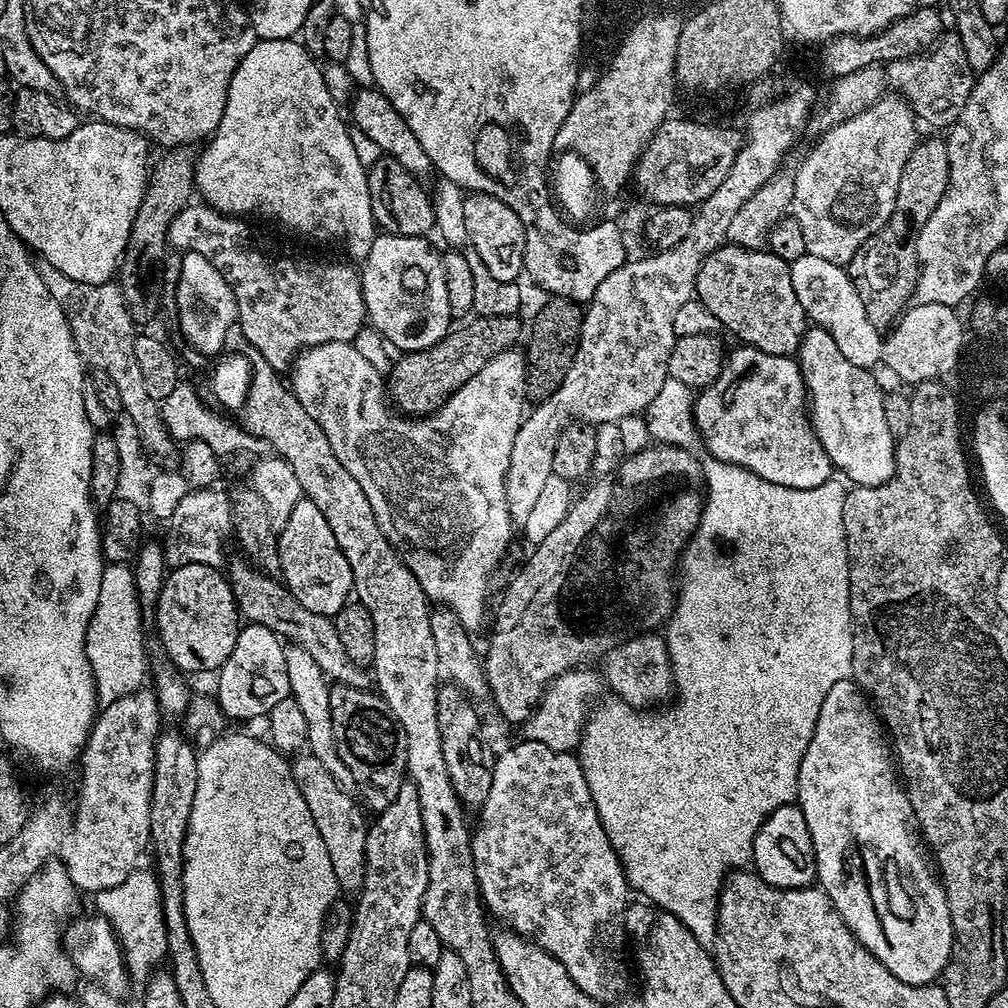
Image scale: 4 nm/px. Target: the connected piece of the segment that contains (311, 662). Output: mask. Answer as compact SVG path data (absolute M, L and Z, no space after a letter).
M289 643L285 647L284 653L286 654L286 674L290 674L291 699L298 702L298 706L302 709L302 714L306 718L307 751L318 758L322 762L322 766L326 766L326 770L330 770L330 774L334 774L334 782L338 782L349 790L355 789L357 782L354 774L350 774L346 762L342 762L334 738L334 722L330 714L330 681L328 677L322 674L322 666L318 666L318 662L299 644Z

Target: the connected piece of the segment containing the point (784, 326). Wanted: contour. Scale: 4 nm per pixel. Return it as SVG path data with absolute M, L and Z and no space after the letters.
M725 243L724 247L714 250L706 262L702 262L702 270L698 270L696 279L695 299L701 300L710 314L714 314L717 325L733 332L741 345L775 356L792 356L799 353L800 339L808 331L810 321L795 293L789 265L789 261L775 256L771 250L741 248L736 244Z

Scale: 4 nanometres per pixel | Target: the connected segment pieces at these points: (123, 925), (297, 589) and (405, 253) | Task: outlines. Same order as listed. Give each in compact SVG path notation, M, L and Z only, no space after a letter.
M151 871L130 872L126 882L110 890L95 893L95 911L110 922L120 946L124 952L125 968L129 977L138 984L145 983L154 969L167 957L168 942L164 924L164 912L161 910L160 881Z
M312 500L298 501L284 528L278 532L278 558L284 587L292 591L293 598L306 606L306 610L334 618L349 603L353 595L350 562L342 554L330 522L322 518L322 510Z
M387 234L377 235L374 246L370 246L370 254L363 260L362 267L359 269L360 281L362 282L362 298L364 299L364 310L367 323L371 325L371 327L373 324L373 326L376 327L377 330L397 348L397 353L400 354L426 350L430 346L442 342L442 338L448 335L450 329L453 327L452 319L454 319L454 313L452 310L452 303L448 297L448 277L444 274L445 261L442 259L442 256L440 260L439 254L436 253L430 245L424 243L428 242L410 242L409 237L406 236L390 236Z

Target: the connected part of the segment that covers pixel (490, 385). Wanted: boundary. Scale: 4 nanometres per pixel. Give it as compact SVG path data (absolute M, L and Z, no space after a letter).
M326 342L305 348L290 365L291 390L298 402L302 402L306 414L310 414L310 418L322 426L326 438L330 438L334 458L350 470L354 482L362 486L362 494L370 498L380 527L412 551L403 553L404 563L418 578L429 601L458 614L464 628L480 628L484 615L490 612L488 591L492 588L492 575L512 540L514 521L506 498L506 474L510 450L514 450L514 434L518 434L520 422L526 415L525 353L519 350L499 352L437 412L413 418L390 406L385 377L382 372L380 376L379 370L356 346L352 342Z

